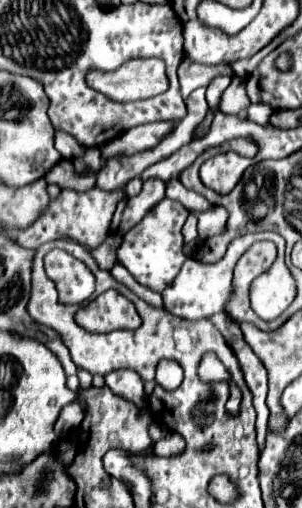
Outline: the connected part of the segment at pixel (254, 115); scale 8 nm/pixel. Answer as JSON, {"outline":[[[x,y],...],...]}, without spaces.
{"outline":[[[263,103],[251,104],[248,107],[248,120],[266,126],[269,125],[269,118],[272,113],[273,110],[270,106]]]}

